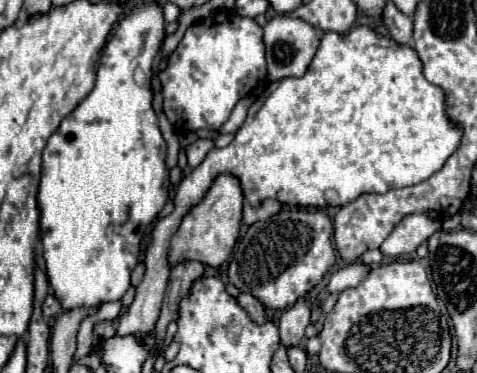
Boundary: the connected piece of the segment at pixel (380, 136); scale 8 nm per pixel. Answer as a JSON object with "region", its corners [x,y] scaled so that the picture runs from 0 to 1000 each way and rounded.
{"region":[[[744,70],[727,97],[681,86],[639,204],[589,209],[572,220],[556,241],[551,263],[526,279],[522,306],[509,338],[493,354],[484,386],[438,402],[426,434],[379,483],[363,531],[367,563],[325,601],[304,686],[304,740],[287,767],[279,815],[249,858],[245,890],[308,895],[308,885],[325,879],[354,745],[354,643],[371,622],[384,579],[426,536],[459,466],[484,466],[501,477],[509,531],[530,558],[543,558],[547,542],[564,531],[631,558],[723,552],[765,515],[803,520],[820,504],[866,499],[920,461],[933,429],[962,391],[962,343],[933,311],[929,268],[929,241],[891,214],[878,150],[862,123],[832,118],[828,107],[790,91],[774,70]]]}

